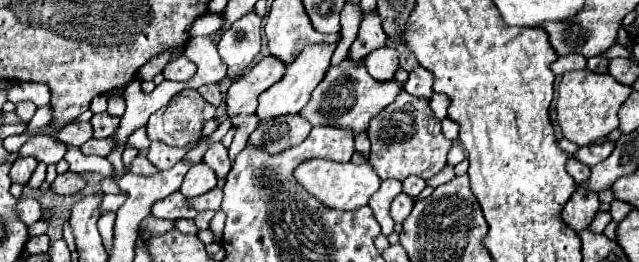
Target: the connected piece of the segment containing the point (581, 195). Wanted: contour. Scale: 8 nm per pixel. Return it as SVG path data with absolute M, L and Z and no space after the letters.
M588 188L586 190L576 190L572 194L572 198L566 202L566 206L562 210L562 218L566 220L566 224L572 230L582 232L592 224L596 212L598 212L598 206L600 206L600 202L598 202L596 192L588 190Z

